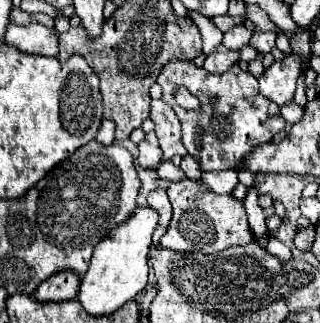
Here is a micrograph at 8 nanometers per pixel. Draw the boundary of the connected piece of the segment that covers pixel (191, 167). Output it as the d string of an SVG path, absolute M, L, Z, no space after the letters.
M185 156L183 160L181 160L181 170L185 172L185 176L187 178L191 178L191 180L199 180L199 176L201 176L201 170L199 170L199 164L197 164L197 160L193 158L193 156Z

